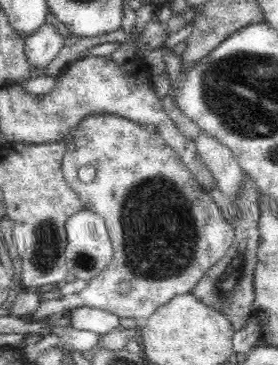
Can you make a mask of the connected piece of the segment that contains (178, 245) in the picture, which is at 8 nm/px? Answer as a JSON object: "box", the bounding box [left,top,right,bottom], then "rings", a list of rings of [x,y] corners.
{"box":[28,115,234,325],"rings":[[[89,115],[81,120],[81,123],[69,133],[67,141],[67,151],[64,153],[62,159],[62,174],[64,175],[65,182],[78,194],[78,198],[82,201],[84,209],[89,209],[99,214],[105,220],[106,227],[108,228],[108,234],[113,246],[113,257],[107,264],[107,267],[103,271],[91,280],[86,282],[86,285],[82,290],[77,293],[62,295],[59,299],[49,299],[41,301],[39,307],[31,315],[28,321],[46,321],[51,317],[63,318],[66,313],[70,313],[72,310],[78,307],[90,306],[95,309],[105,309],[106,311],[112,311],[119,315],[119,318],[133,318],[137,320],[140,325],[146,321],[156,311],[156,309],[165,305],[172,297],[176,295],[183,295],[189,293],[197,281],[201,279],[223,255],[230,248],[230,245],[234,240],[234,227],[228,222],[225,222],[223,214],[221,214],[221,208],[215,203],[211,195],[199,186],[195,175],[187,169],[185,164],[180,161],[179,156],[175,153],[174,149],[171,149],[167,145],[167,142],[163,139],[163,136],[155,131],[147,131],[145,126],[139,125],[134,121],[131,121],[125,117],[119,117],[117,115]]]}

